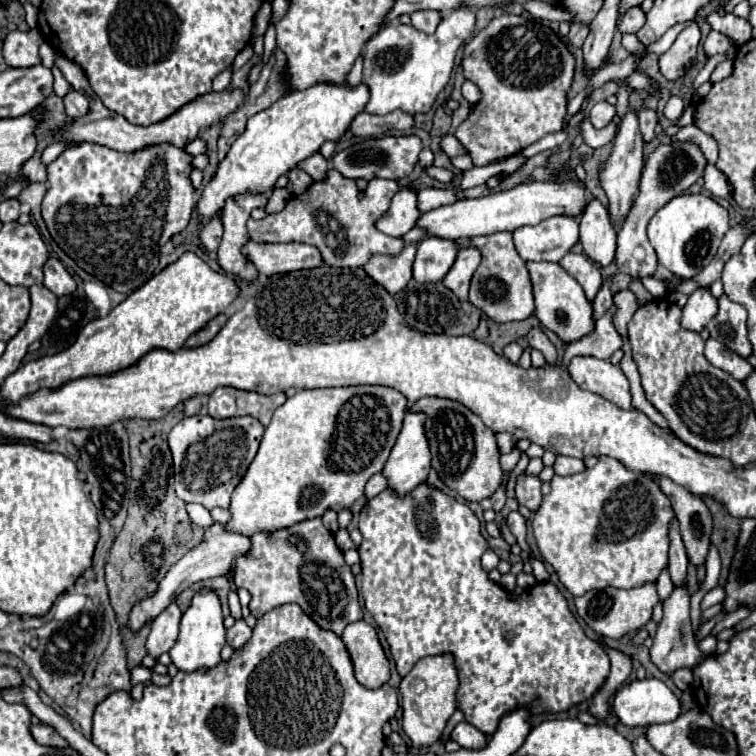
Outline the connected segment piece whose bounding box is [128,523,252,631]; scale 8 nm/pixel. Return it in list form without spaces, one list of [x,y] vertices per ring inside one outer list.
[[[214,523],[214,525],[204,533],[204,539],[202,539],[194,549],[190,549],[190,551],[166,573],[166,577],[164,577],[164,579],[160,581],[160,585],[158,585],[158,591],[156,591],[150,599],[140,601],[140,603],[132,609],[128,625],[130,625],[134,631],[138,631],[144,623],[154,621],[156,615],[158,615],[162,609],[166,609],[166,607],[180,595],[180,591],[184,591],[186,587],[190,587],[190,585],[196,583],[196,581],[204,581],[204,579],[218,577],[218,575],[228,577],[230,571],[234,569],[236,559],[238,559],[240,555],[248,555],[248,547],[252,547],[250,537],[246,537],[246,535],[236,535],[234,531],[228,531],[222,523]]]

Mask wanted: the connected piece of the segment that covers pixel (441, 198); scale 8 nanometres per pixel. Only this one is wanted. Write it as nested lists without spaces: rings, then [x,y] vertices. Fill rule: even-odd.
[[[422,189],[418,193],[418,209],[422,213],[434,209],[434,207],[440,207],[440,205],[448,205],[456,199],[456,189]]]

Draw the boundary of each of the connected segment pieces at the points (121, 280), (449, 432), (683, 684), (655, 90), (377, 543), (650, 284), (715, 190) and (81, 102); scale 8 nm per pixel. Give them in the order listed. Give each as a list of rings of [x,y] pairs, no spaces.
[[[82,141],[82,143],[78,143],[78,145],[74,145],[74,147],[68,147],[68,149],[64,149],[62,151],[62,155],[56,159],[56,161],[52,161],[50,165],[48,165],[48,183],[50,183],[50,187],[48,187],[48,191],[46,191],[46,197],[44,197],[44,201],[42,201],[42,217],[44,217],[44,223],[46,223],[46,227],[48,227],[48,231],[50,231],[50,235],[52,235],[52,239],[58,243],[58,247],[68,255],[68,257],[72,257],[74,261],[76,261],[76,265],[78,267],[82,267],[86,273],[90,273],[92,277],[96,277],[96,279],[100,279],[102,283],[106,283],[108,287],[112,287],[114,291],[118,291],[118,293],[132,293],[132,291],[136,291],[138,287],[142,287],[152,275],[154,275],[154,271],[156,271],[156,267],[158,267],[158,255],[160,255],[160,247],[172,237],[172,235],[176,235],[176,233],[180,233],[186,225],[188,225],[188,221],[190,221],[190,215],[192,215],[192,209],[194,209],[194,205],[196,205],[196,189],[194,189],[194,185],[192,185],[192,181],[190,181],[190,173],[192,173],[192,155],[190,153],[186,153],[184,149],[180,149],[180,147],[176,147],[176,145],[172,145],[172,143],[156,143],[156,145],[152,145],[152,147],[144,147],[144,151],[134,151],[134,153],[118,153],[118,151],[114,151],[114,149],[108,149],[108,147],[104,147],[104,145],[96,145],[96,143],[88,143],[88,141]]]
[[[422,397],[412,405],[412,409],[428,415],[424,429],[432,451],[432,467],[450,489],[468,501],[480,501],[484,497],[492,497],[494,491],[502,487],[504,471],[498,463],[500,449],[496,445],[496,437],[476,413],[462,403],[440,397]]]
[[[682,668],[675,671],[670,676],[670,679],[681,691],[685,691],[690,688],[693,683],[693,674],[690,669]]]
[[[630,75],[630,77],[626,79],[626,83],[628,83],[630,87],[634,87],[634,89],[644,89],[644,91],[648,91],[648,93],[652,93],[652,95],[660,95],[660,87],[652,85],[646,75]]]
[[[420,483],[420,487],[414,487],[404,497],[386,487],[364,505],[358,529],[364,537],[358,547],[364,575],[364,605],[384,631],[400,677],[426,655],[452,653],[460,677],[458,707],[464,711],[464,719],[482,733],[492,735],[500,717],[520,705],[532,707],[534,713],[566,711],[594,695],[608,679],[610,659],[606,651],[586,637],[568,609],[566,597],[554,583],[536,583],[526,589],[526,595],[514,597],[488,579],[488,573],[480,567],[480,557],[488,543],[482,537],[478,517],[466,503],[428,483]]]
[[[654,277],[632,278],[632,280],[636,279],[641,280],[644,287],[646,287],[646,289],[652,293],[652,296],[654,298],[663,297],[664,294],[670,291],[670,289],[668,289],[668,286],[663,281],[657,280]]]
[[[706,165],[704,187],[708,191],[712,191],[712,195],[722,197],[722,199],[732,199],[732,193],[734,193],[732,183],[728,181],[728,177],[716,165]]]
[[[70,89],[64,95],[64,107],[66,107],[68,119],[78,119],[78,117],[82,117],[82,115],[88,113],[88,99],[80,91]]]

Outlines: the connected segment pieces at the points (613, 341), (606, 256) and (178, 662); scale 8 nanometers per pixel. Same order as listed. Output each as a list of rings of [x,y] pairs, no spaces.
[[[612,305],[598,321],[596,329],[592,335],[580,339],[578,343],[570,343],[566,353],[564,353],[564,365],[576,355],[592,355],[598,359],[610,359],[614,351],[622,349],[624,337],[616,331],[614,327],[614,315],[616,315],[616,305]]]
[[[592,197],[580,217],[580,243],[584,253],[598,265],[614,261],[616,231],[610,225],[610,217],[600,199]]]
[[[198,589],[192,597],[190,607],[184,611],[180,621],[180,635],[170,649],[172,663],[180,671],[198,671],[200,667],[216,667],[220,663],[220,651],[226,645],[226,629],[224,629],[224,617],[222,617],[222,603],[214,589]]]

